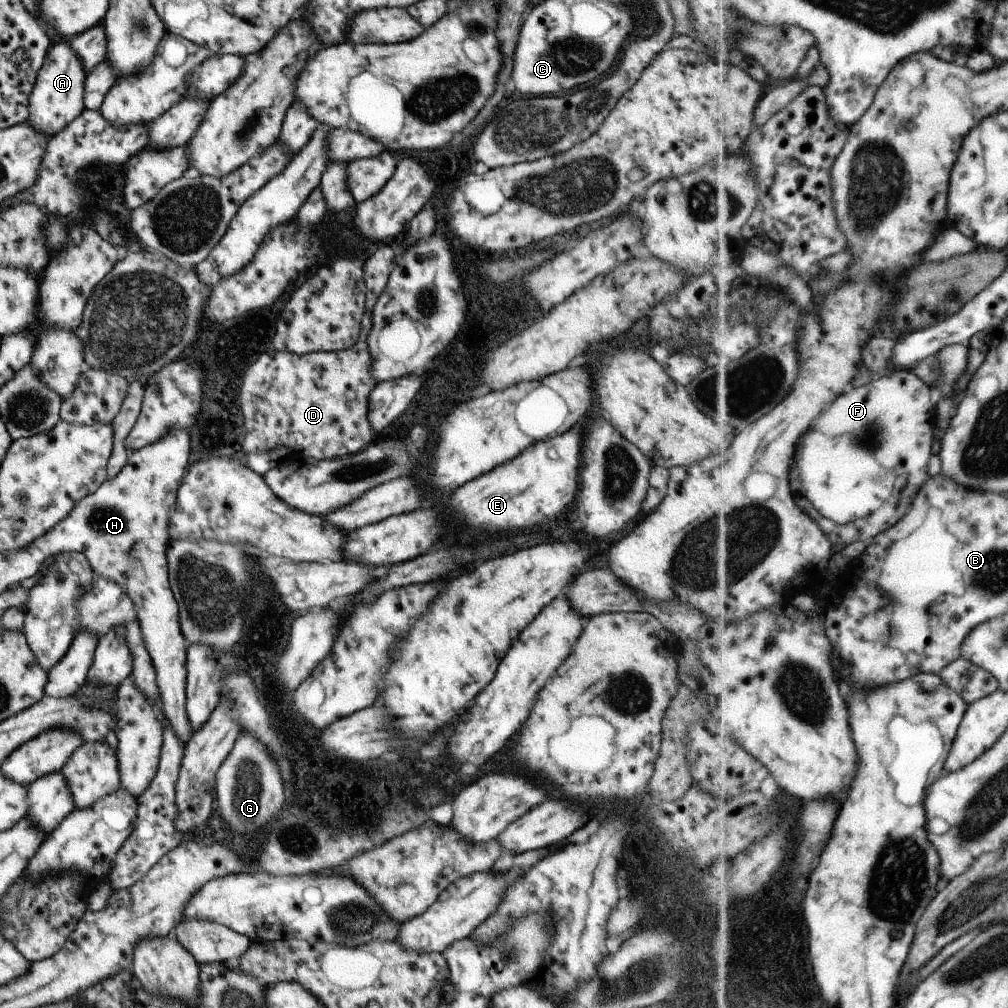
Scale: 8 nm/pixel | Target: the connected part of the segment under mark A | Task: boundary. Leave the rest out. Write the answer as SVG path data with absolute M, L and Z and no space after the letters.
M60 42L46 52L42 68L38 72L33 90L28 98L28 124L42 137L54 137L62 133L82 112L84 80L86 72L73 54L69 42Z

